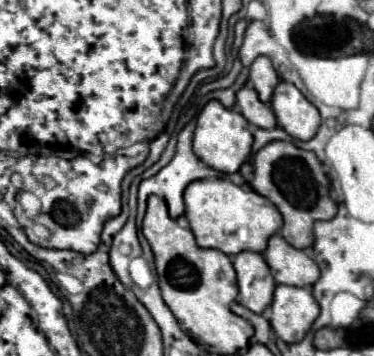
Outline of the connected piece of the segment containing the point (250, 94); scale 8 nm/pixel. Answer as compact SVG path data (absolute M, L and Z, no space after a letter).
M243 87L237 93L237 109L249 123L253 123L261 129L277 127L277 119L273 115L271 107L267 103L259 101L259 95L251 87Z

